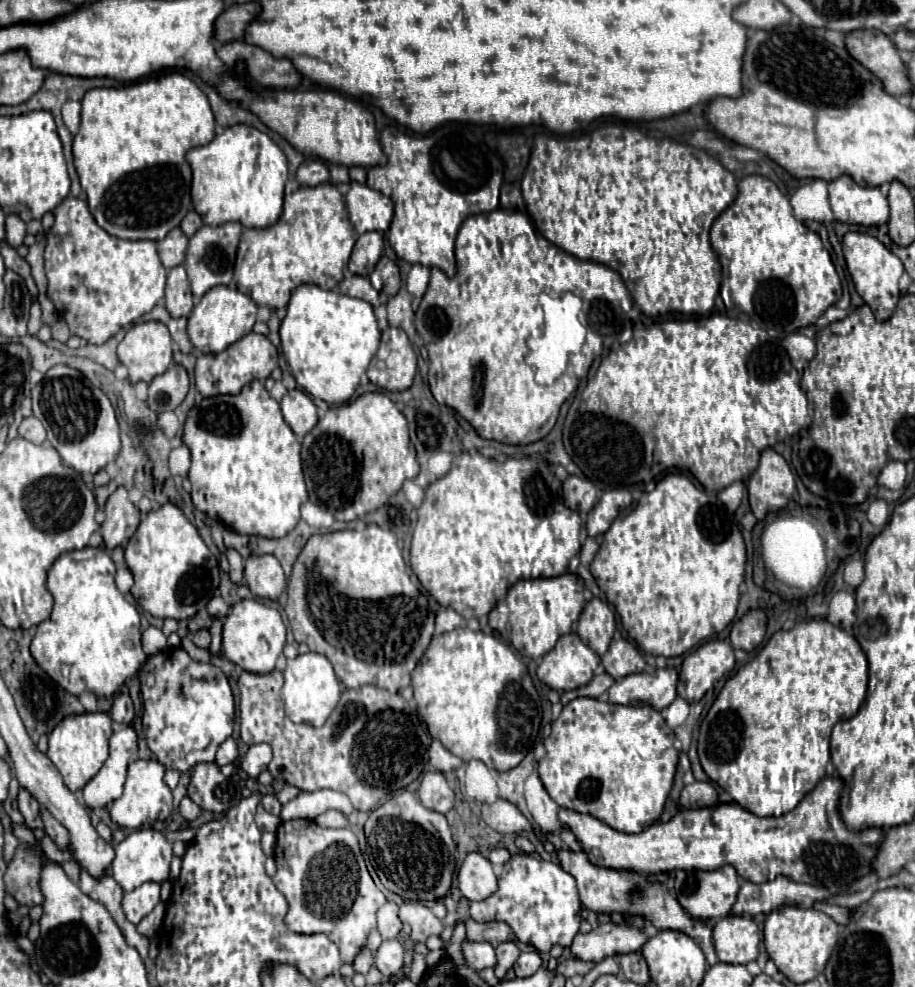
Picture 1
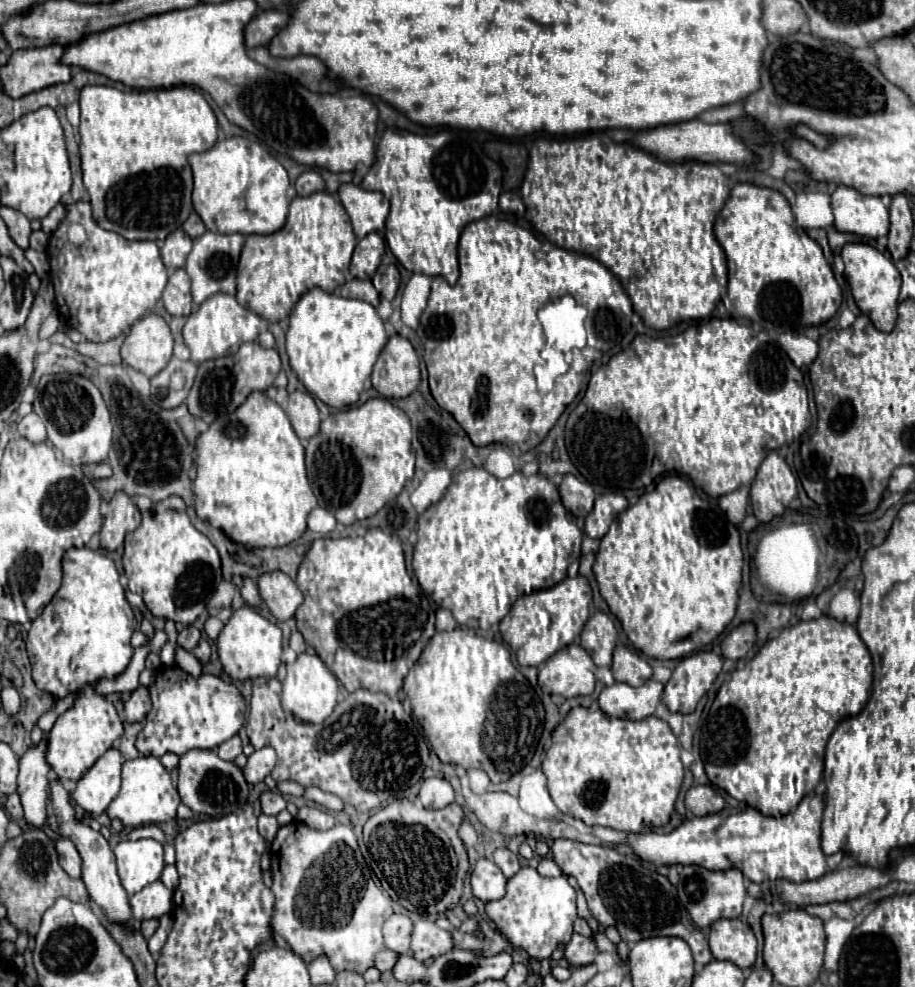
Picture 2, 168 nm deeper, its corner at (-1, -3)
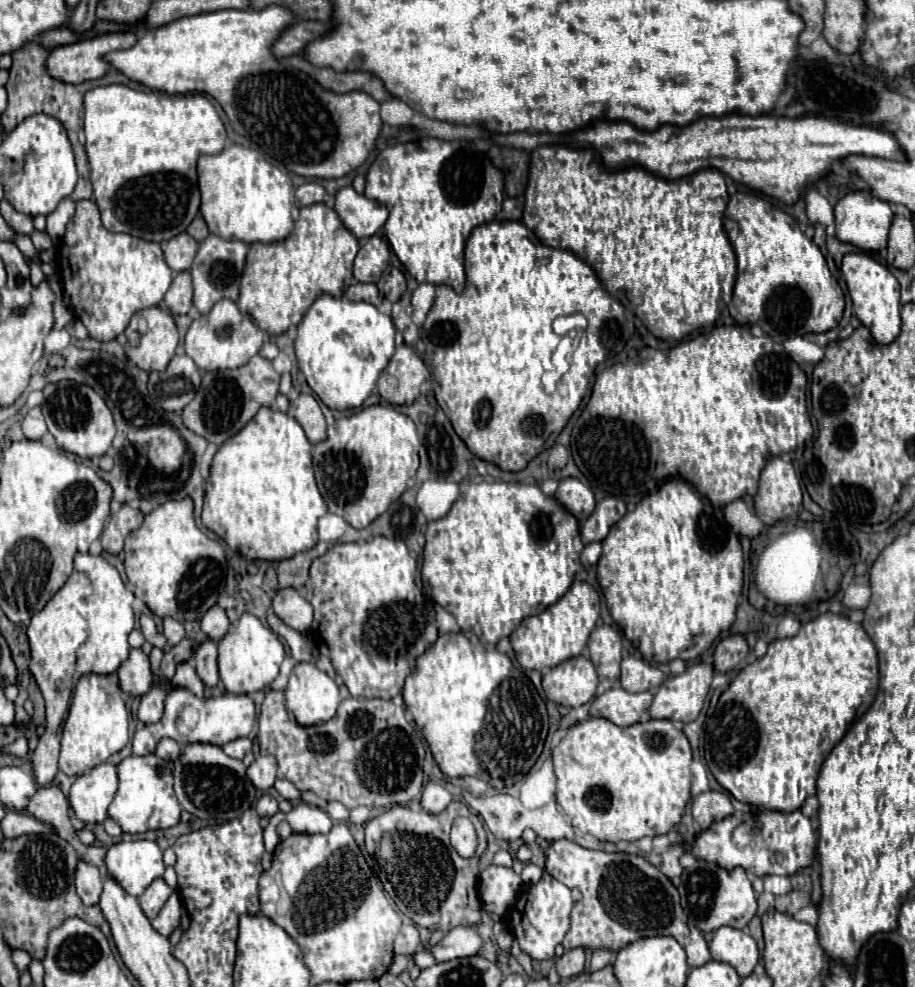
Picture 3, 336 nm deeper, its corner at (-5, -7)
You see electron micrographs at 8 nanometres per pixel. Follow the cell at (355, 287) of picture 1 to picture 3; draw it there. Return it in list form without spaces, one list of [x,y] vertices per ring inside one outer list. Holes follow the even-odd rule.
[[[355,283],[355,285],[349,285],[345,295],[351,301],[367,301],[367,303],[373,303],[375,307],[379,307],[379,303],[383,299],[375,283]]]

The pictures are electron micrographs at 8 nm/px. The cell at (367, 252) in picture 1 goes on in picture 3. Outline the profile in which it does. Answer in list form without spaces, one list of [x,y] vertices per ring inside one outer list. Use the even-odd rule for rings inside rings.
[[[373,235],[359,249],[355,267],[353,267],[353,275],[361,283],[377,283],[387,263],[389,263],[389,245],[383,237]]]

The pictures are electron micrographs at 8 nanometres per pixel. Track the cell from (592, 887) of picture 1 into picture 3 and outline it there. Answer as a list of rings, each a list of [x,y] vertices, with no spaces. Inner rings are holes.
[[[559,839],[547,849],[545,871],[569,889],[577,887],[583,893],[583,899],[577,901],[571,911],[571,929],[561,943],[565,949],[585,945],[591,949],[605,947],[621,951],[643,937],[665,935],[675,937],[683,945],[691,967],[701,967],[711,959],[701,931],[689,923],[681,909],[675,885],[645,857],[593,851],[577,845],[575,841]]]

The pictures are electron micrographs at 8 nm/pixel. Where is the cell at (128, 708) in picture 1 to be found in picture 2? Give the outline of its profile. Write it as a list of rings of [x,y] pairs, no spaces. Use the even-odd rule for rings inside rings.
[[[139,687],[131,693],[129,701],[125,703],[125,715],[127,721],[143,721],[147,717],[151,709],[151,697],[149,697],[149,689],[147,687]]]

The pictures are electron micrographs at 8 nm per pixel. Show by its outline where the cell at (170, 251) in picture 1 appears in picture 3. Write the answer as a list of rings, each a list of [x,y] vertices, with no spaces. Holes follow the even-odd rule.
[[[181,233],[173,237],[173,241],[163,243],[163,253],[165,253],[165,263],[173,273],[187,271],[191,269],[193,257],[197,253],[197,241],[193,241],[193,237],[189,237],[187,233]]]

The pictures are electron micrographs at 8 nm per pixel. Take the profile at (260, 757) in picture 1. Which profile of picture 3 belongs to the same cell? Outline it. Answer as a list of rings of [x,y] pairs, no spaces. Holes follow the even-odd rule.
[[[257,755],[257,759],[247,769],[247,777],[257,789],[273,787],[277,779],[277,759],[273,755]]]

